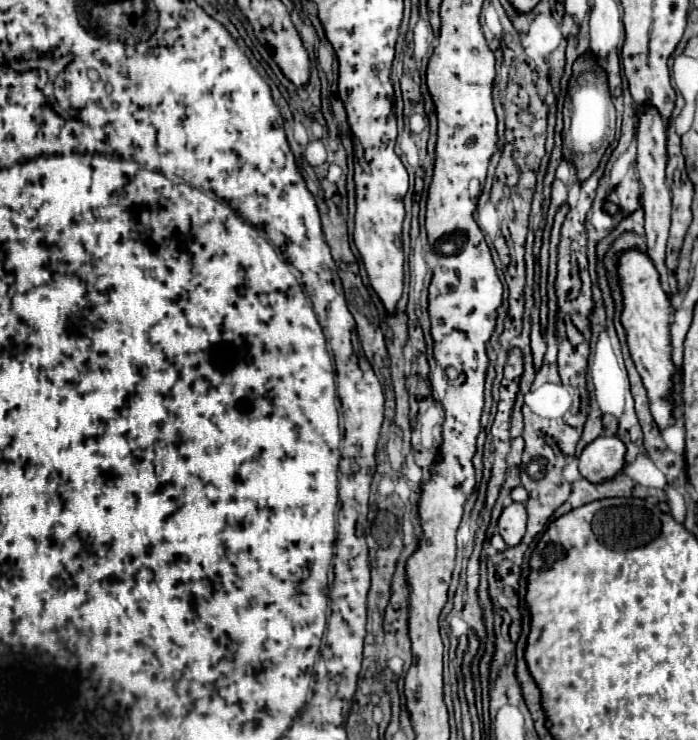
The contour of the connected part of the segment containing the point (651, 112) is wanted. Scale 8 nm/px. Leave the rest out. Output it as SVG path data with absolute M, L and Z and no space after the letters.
M643 105L643 111L639 113L639 123L637 123L637 173L639 181L643 187L641 193L641 203L645 209L645 233L647 233L647 255L653 261L657 273L661 275L661 285L665 291L671 293L669 285L669 271L665 267L665 243L669 235L669 217L671 217L671 191L665 185L665 165L667 165L667 151L665 151L665 131L667 131L667 121L661 117L661 113L653 105Z

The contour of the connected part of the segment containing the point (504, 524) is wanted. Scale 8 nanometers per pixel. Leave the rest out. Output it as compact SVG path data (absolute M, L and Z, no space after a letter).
M511 503L509 507L505 507L497 521L499 535L509 547L521 541L521 537L525 535L525 525L527 525L527 511L523 503Z

